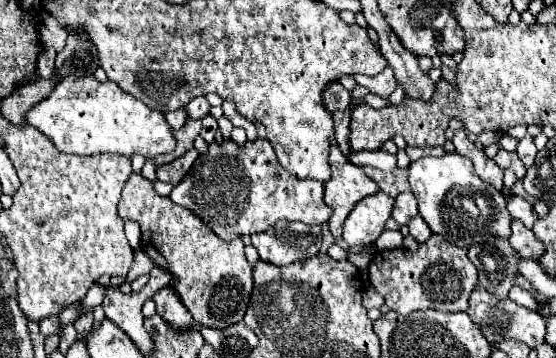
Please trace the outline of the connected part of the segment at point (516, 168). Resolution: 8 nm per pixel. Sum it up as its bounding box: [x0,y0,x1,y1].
[494,148,526,178]

